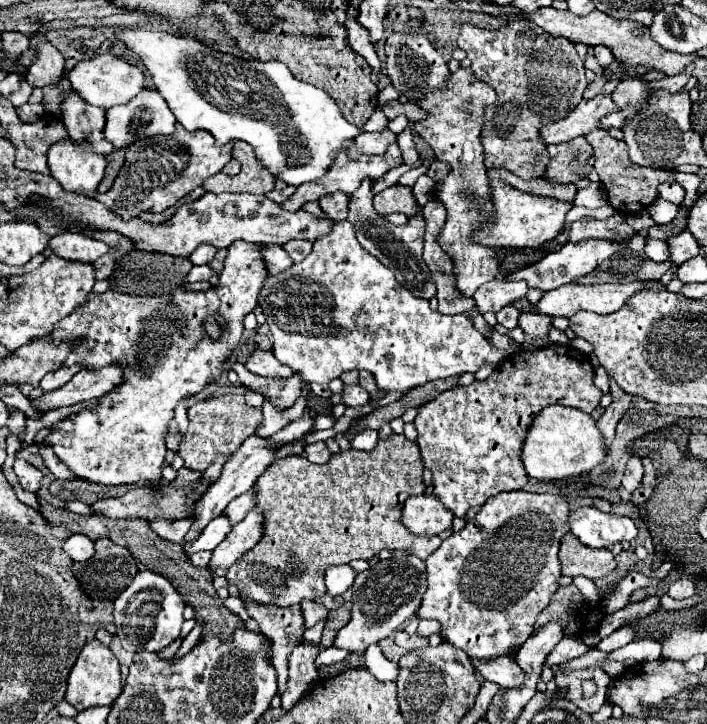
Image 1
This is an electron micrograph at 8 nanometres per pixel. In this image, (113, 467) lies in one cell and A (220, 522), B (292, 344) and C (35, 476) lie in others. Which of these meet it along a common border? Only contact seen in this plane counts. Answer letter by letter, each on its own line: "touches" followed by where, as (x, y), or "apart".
A: apart
B: touches (261, 289)
C: apart

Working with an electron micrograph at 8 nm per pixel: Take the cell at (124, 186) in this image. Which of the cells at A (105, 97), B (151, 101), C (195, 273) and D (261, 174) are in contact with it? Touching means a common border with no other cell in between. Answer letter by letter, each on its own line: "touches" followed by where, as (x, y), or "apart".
A: apart
B: touches (138, 140)
C: apart
D: touches (210, 176)

